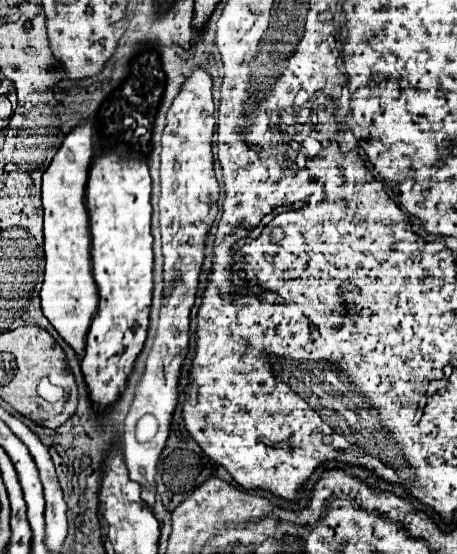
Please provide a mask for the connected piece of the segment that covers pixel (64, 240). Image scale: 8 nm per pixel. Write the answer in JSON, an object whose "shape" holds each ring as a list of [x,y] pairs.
{"shape":[[[84,121],[64,137],[60,151],[42,177],[44,205],[44,255],[46,271],[42,285],[42,311],[58,335],[82,357],[86,333],[98,309],[98,287],[92,277],[90,219],[86,209],[86,183],[94,159],[94,125]]]}

